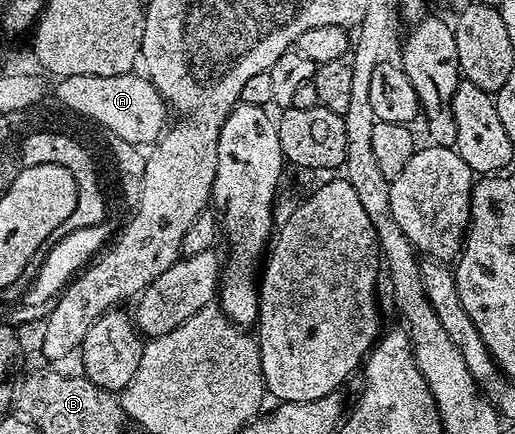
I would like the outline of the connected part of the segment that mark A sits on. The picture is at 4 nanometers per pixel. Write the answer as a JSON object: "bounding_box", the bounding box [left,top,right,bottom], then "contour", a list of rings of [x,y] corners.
{"bounding_box":[54,71,169,147],"contour":[[[132,71],[121,75],[69,75],[68,77],[60,77],[54,82],[56,84],[55,97],[63,104],[64,110],[78,113],[88,122],[94,123],[96,121],[101,128],[108,129],[105,131],[110,136],[125,139],[128,143],[138,147],[147,147],[158,142],[159,138],[163,136],[165,132],[163,120],[166,119],[167,113],[169,117],[169,109],[163,96],[156,91],[155,84],[148,81],[146,76],[139,74],[138,77],[137,74],[138,72]]]}

